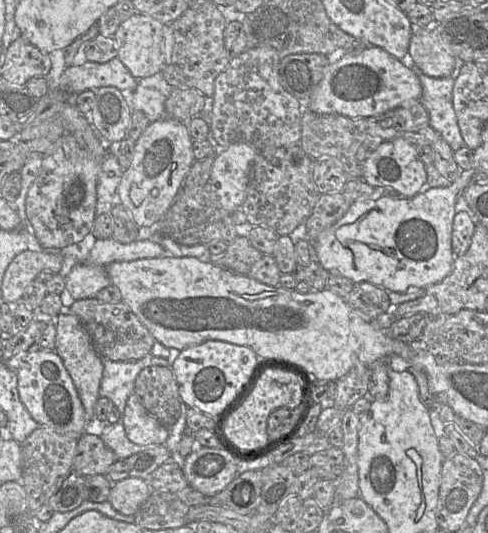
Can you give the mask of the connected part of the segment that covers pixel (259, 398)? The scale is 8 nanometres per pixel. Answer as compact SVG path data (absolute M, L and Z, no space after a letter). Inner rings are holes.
M267 369L250 396L242 406L232 413L223 425L225 438L239 450L253 449L266 443L267 421L272 412L279 408L293 409L299 405L301 397L300 378L291 372Z

